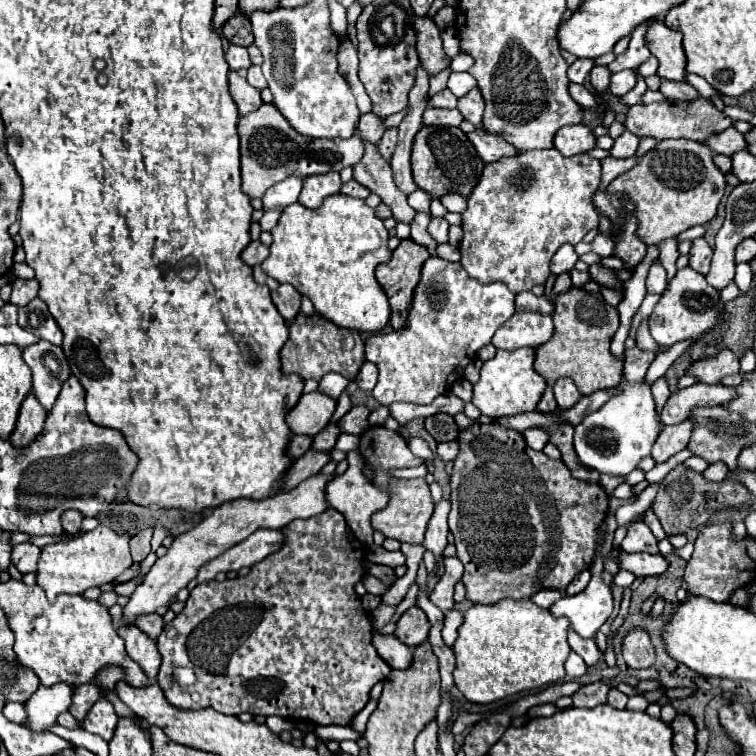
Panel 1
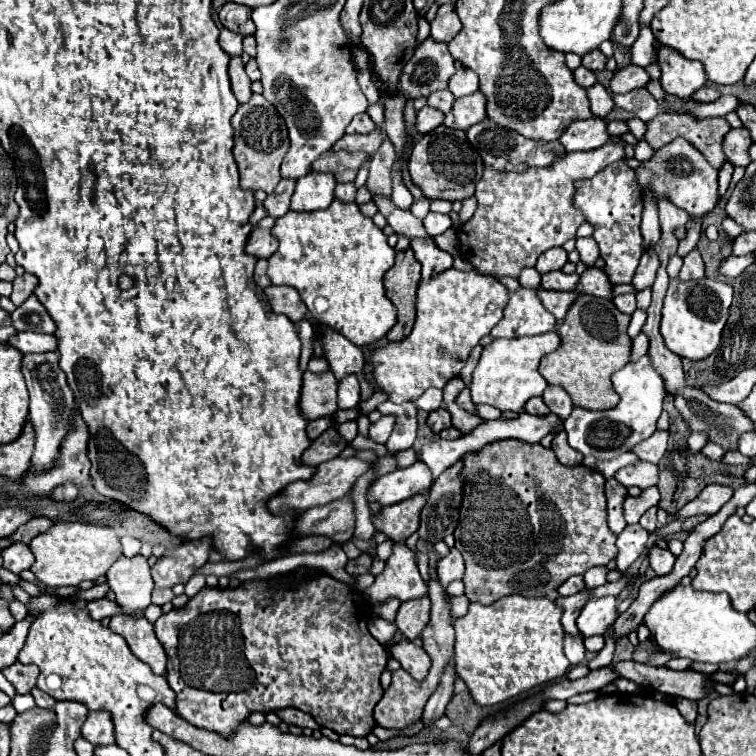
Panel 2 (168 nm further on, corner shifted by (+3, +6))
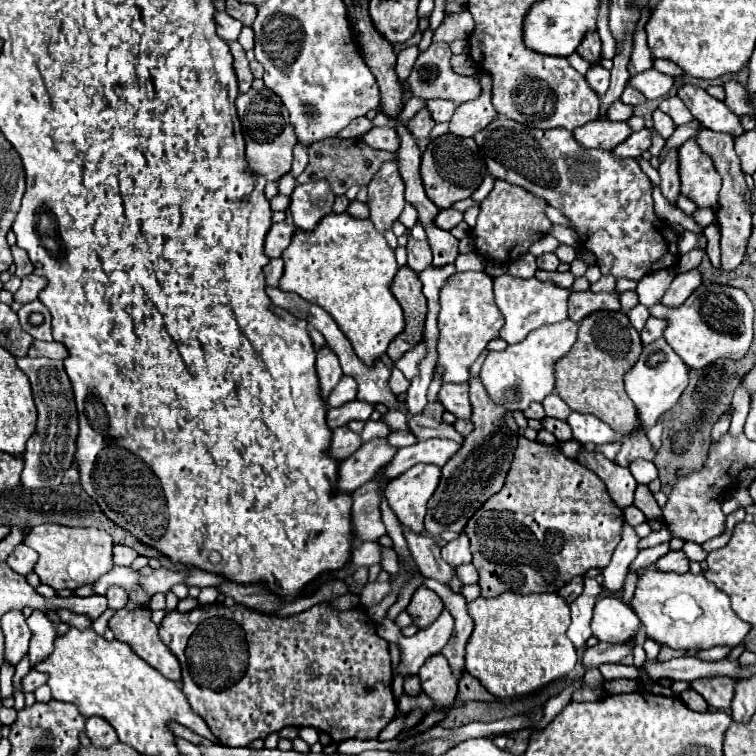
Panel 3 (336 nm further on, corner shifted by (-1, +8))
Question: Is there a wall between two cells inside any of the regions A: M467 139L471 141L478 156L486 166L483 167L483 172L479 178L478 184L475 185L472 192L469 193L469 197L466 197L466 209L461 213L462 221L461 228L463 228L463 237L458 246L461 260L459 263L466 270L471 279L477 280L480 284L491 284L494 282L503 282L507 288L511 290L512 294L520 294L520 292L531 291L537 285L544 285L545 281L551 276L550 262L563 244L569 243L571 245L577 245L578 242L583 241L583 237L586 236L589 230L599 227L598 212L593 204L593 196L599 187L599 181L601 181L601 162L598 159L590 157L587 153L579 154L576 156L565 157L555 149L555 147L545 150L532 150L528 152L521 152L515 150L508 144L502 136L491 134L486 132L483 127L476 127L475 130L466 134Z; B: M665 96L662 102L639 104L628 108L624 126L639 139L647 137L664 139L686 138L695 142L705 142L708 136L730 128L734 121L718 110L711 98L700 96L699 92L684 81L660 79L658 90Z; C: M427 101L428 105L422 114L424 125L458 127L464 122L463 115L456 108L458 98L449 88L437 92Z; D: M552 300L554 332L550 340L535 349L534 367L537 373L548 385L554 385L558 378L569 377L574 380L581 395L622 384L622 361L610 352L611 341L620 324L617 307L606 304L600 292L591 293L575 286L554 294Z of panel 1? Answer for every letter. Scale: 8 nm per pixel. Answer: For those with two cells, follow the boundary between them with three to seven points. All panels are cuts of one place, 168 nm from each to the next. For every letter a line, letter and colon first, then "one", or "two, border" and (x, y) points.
A: two, border (518, 153), (503, 156), (486, 163)
B: two, border (699, 95), (688, 100), (665, 99)
C: two, border (427, 105), (443, 108), (455, 107)
D: one

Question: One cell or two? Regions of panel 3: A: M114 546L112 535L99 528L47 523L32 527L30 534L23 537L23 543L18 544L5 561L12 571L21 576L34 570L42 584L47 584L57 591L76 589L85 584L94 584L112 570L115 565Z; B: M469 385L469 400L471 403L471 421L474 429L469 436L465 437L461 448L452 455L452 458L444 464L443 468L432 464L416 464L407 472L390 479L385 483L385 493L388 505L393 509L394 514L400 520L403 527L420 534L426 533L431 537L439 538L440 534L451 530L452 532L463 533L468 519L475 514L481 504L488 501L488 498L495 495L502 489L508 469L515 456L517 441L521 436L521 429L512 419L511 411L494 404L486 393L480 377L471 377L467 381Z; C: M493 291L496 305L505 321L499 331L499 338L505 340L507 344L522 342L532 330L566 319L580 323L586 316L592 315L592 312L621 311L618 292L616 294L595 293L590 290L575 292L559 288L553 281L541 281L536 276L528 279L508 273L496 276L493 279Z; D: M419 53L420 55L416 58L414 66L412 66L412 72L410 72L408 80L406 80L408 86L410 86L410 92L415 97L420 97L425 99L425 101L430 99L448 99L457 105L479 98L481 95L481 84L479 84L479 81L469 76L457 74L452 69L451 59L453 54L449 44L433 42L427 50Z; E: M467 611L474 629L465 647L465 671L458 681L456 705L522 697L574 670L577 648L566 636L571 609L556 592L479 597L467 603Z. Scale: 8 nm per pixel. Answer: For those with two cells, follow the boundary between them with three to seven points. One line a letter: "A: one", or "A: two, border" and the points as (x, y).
A: two, border (22, 543), (25, 543), (36, 552), (38, 557), (33, 569)
B: two, border (441, 469), (435, 490), (426, 503), (423, 517), (425, 532)
C: two, border (571, 291), (567, 298), (568, 318)
D: one
E: two, border (465, 671), (475, 678), (492, 696), (498, 699)

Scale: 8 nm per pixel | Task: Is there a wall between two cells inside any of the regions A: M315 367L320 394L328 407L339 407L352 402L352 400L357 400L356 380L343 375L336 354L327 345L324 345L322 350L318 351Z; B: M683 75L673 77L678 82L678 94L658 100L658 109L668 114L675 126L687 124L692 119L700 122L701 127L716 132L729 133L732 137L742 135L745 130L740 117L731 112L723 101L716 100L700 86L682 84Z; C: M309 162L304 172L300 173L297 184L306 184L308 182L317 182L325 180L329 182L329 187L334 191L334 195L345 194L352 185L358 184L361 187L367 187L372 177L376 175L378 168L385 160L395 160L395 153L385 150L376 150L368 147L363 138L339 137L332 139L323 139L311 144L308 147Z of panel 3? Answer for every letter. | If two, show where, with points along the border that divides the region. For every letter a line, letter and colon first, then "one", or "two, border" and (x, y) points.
A: two, border (343, 375), (326, 397), (327, 402)
B: two, border (677, 95), (685, 107), (694, 118)
C: one

